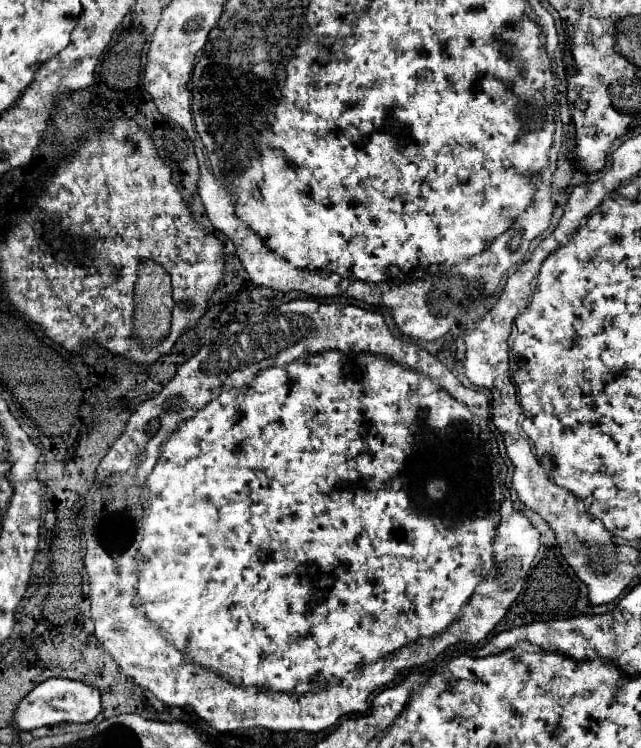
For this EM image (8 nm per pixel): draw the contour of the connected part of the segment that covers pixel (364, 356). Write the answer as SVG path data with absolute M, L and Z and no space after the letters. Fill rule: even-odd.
M301 298L301 300L291 300L283 306L279 306L263 322L257 322L257 324L235 322L235 324L231 324L225 334L215 338L215 342L203 346L193 358L189 358L185 364L181 364L177 368L175 378L169 384L165 384L165 388L157 396L153 396L153 398L145 400L141 406L137 406L137 410L129 418L125 432L121 434L121 438L117 438L117 442L111 446L111 450L107 452L107 456L101 460L101 464L97 468L97 478L95 478L91 490L85 498L85 506L83 506L83 526L85 526L83 534L87 540L87 554L85 554L83 562L85 562L85 570L89 574L89 580L91 580L89 600L91 600L91 618L95 620L97 640L115 658L115 662L121 666L121 670L127 676L131 676L141 688L151 690L159 700L163 700L169 706L191 706L199 718L203 718L209 726L213 726L219 732L257 728L257 726L267 728L267 730L279 730L279 732L289 732L289 730L321 732L321 730L333 726L341 716L347 716L351 712L365 712L367 696L371 692L375 692L377 688L391 684L397 678L397 674L403 674L403 672L409 672L413 668L423 666L425 662L433 660L437 654L441 654L451 644L457 644L457 642L477 644L495 628L495 624L505 616L509 606L519 596L519 592L525 584L525 578L531 570L531 562L539 550L539 532L531 526L531 522L521 512L513 510L513 504L509 498L503 500L501 474L499 474L503 460L501 460L499 450L497 450L497 440L495 440L493 432L489 430L489 426L481 428L473 420L473 414L469 410L475 416L489 420L491 408L489 408L487 394L481 390L473 390L473 388L463 386L453 376L453 372L447 370L445 364L441 364L427 350L419 348L413 342L405 342L403 338L393 336L379 312L371 312L371 310L365 310L365 308L355 306L355 304L341 304L341 302L325 304L319 300ZM493 544L495 544L497 568L491 572L491 568L493 568L491 566Z

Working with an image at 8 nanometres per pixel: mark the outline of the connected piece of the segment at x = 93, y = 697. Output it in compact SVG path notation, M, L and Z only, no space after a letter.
M51 678L35 686L19 704L15 712L17 730L35 730L41 726L53 726L61 722L91 722L101 712L101 694L97 688L67 678Z

